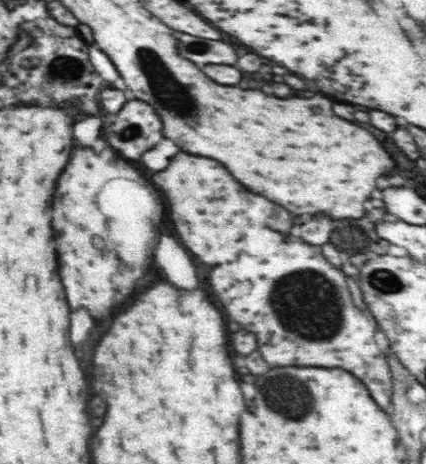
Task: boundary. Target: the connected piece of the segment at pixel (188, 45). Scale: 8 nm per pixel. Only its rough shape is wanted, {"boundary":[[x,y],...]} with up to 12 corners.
{"boundary":[[187,33],[181,55],[203,63],[233,65],[239,59],[231,43],[205,41]]}

